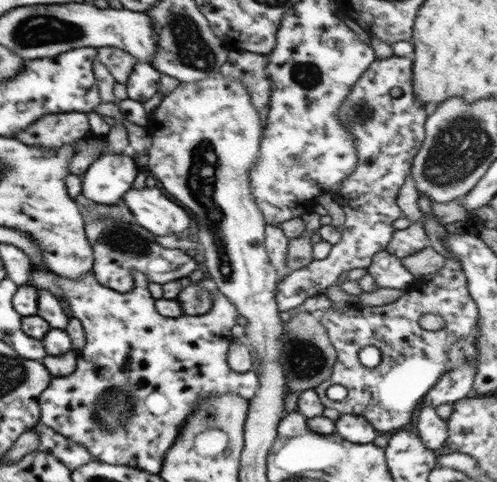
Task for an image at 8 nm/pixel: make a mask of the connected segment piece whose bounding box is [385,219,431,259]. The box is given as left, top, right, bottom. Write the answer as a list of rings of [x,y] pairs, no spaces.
[[[420,219],[404,230],[395,230],[385,250],[401,259],[430,246],[431,240]]]

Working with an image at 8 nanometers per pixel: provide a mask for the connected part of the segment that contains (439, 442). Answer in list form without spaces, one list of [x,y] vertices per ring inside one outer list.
[[[424,406],[420,409],[416,430],[422,444],[433,451],[444,446],[448,438],[447,422],[437,416],[434,407]]]

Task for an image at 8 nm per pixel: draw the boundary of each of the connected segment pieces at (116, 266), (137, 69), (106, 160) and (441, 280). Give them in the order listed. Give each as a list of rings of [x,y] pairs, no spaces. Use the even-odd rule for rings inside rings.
[[[81,205],[79,211],[85,218],[86,236],[93,250],[93,271],[102,286],[116,292],[130,292],[135,284],[131,275],[133,270],[143,272],[149,282],[161,285],[177,278],[189,277],[198,270],[194,257],[180,249],[160,246],[155,241],[156,236],[138,223],[118,222],[113,218],[94,218]]]
[[[136,62],[128,80],[125,82],[127,98],[138,102],[146,102],[158,91],[160,74],[161,72],[158,72],[150,63]]]
[[[108,153],[94,160],[83,174],[82,196],[98,204],[116,204],[122,202],[123,195],[133,188],[139,165],[130,156]]]
[[[441,258],[441,265],[434,276],[418,281],[410,291],[400,293],[398,300],[376,306],[354,306],[347,310],[326,309],[319,314],[321,323],[326,327],[327,335],[337,353],[331,376],[322,382],[315,392],[325,408],[335,408],[342,415],[362,416],[368,420],[379,434],[393,434],[410,423],[414,408],[424,400],[426,394],[438,383],[440,376],[452,371],[465,358],[475,360],[478,357],[477,338],[481,334],[479,308],[470,296],[467,275],[461,263],[453,258]],[[424,314],[438,314],[444,318],[444,327],[439,331],[422,329],[418,320]],[[365,346],[376,346],[382,353],[382,362],[376,368],[366,368],[360,363],[359,352]],[[331,385],[346,388],[348,396],[340,402],[330,400],[326,395]]]

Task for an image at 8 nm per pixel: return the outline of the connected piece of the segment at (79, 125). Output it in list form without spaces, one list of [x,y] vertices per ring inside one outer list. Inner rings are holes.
[[[65,112],[45,114],[20,130],[15,138],[30,146],[60,150],[65,144],[90,135],[87,113]]]

